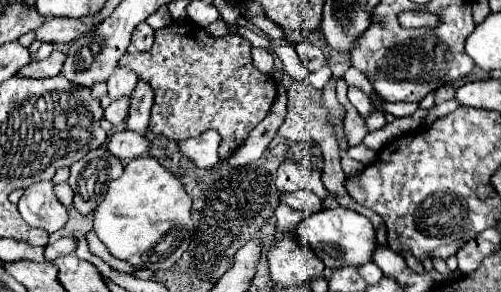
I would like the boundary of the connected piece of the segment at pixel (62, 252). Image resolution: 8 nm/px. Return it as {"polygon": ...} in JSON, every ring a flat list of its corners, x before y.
{"polygon":[[60,238,60,240,56,240,56,242,52,242,52,244,48,244,46,246,46,250,44,250,44,256,46,256,46,260,50,260,50,262,54,262,56,258,60,258,60,256,66,256,66,254,70,254,70,252,74,252,76,250,76,240,74,238]]}

